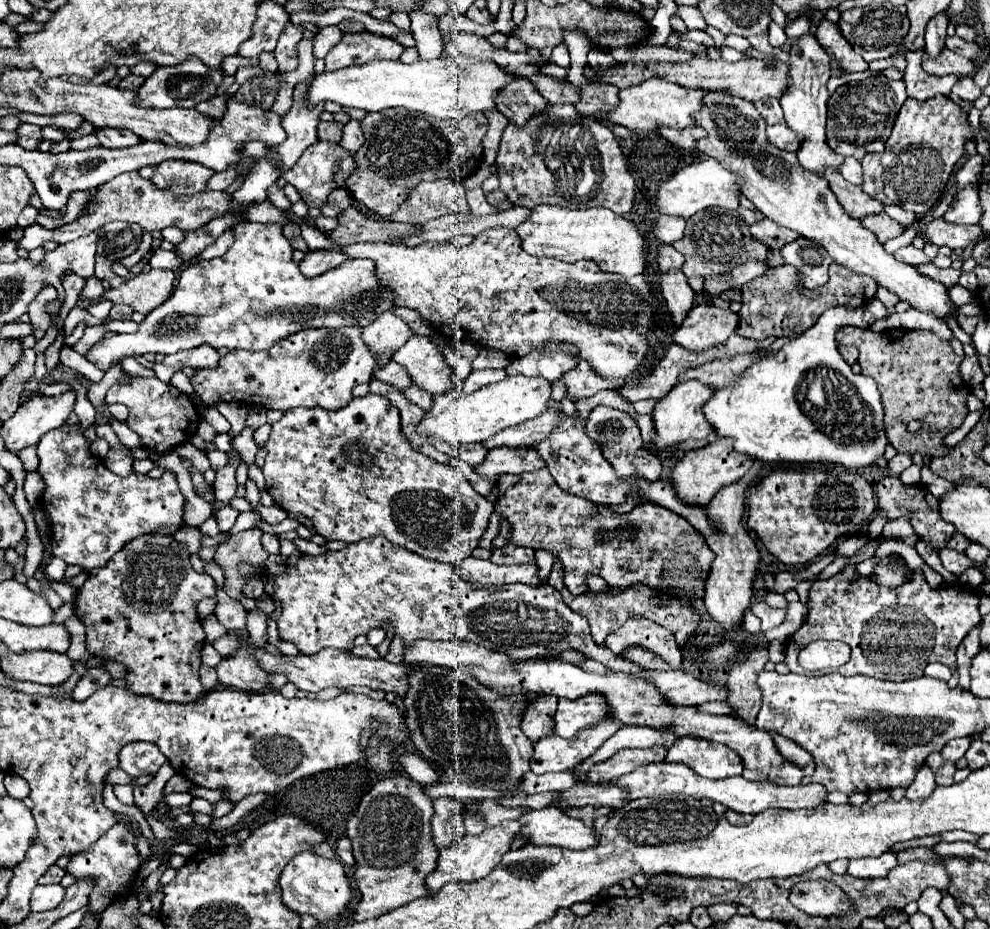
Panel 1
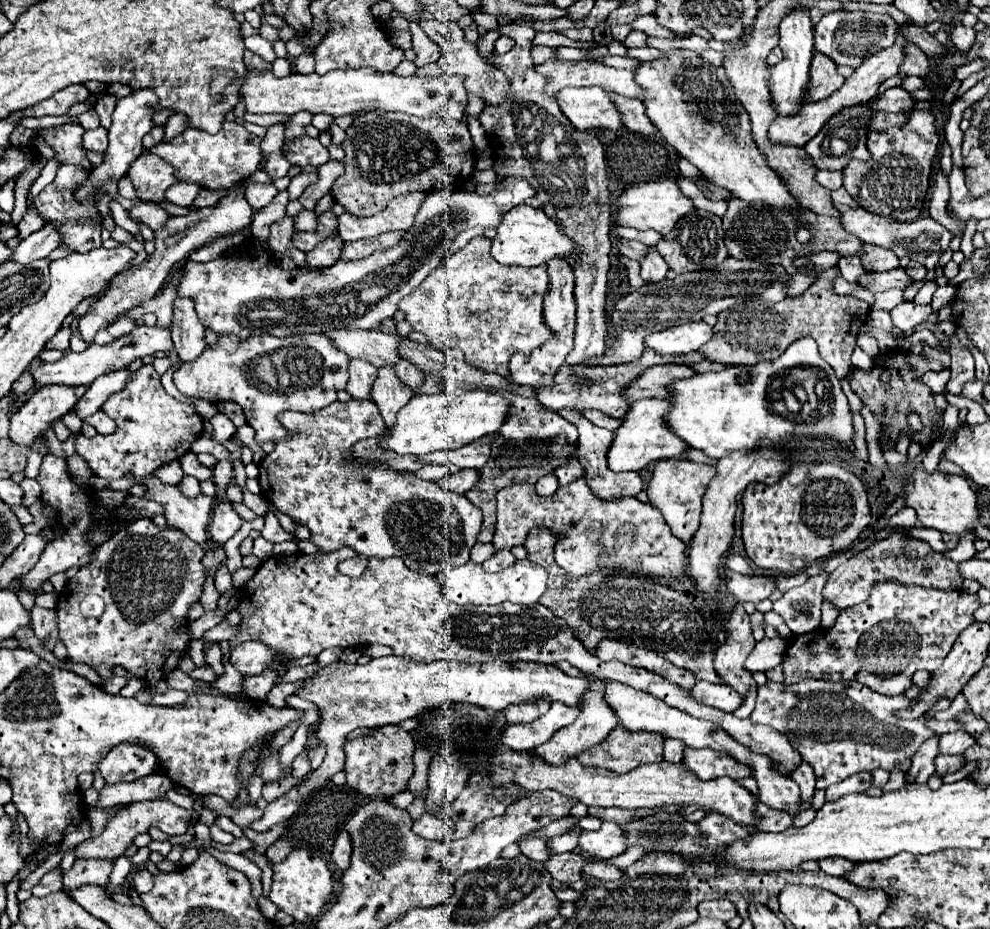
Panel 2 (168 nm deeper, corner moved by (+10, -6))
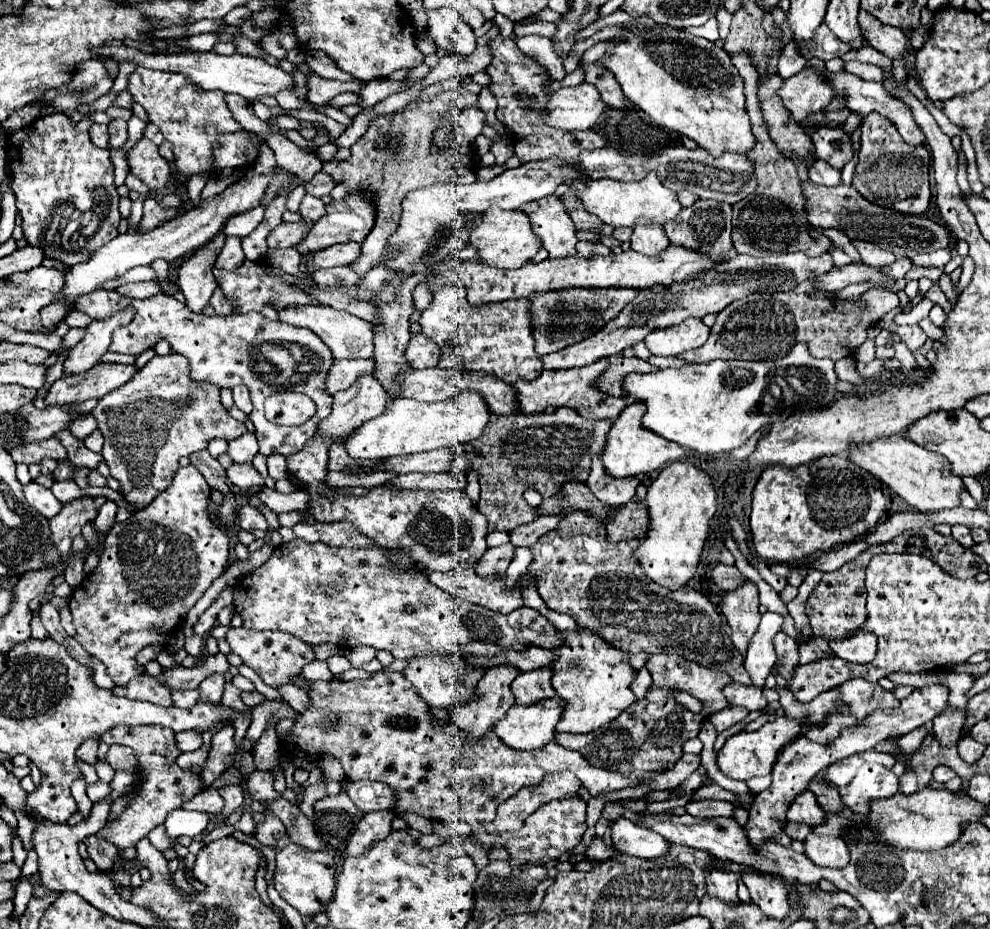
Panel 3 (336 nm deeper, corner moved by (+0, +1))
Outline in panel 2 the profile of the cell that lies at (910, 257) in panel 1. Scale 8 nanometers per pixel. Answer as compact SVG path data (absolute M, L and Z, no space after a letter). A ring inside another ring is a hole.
M876 245L862 247L862 267L866 271L892 271L898 269L898 257L890 253L890 249L882 249Z

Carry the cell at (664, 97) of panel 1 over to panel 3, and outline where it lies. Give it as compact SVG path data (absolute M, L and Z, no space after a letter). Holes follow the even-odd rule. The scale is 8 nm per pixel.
M588 82L560 88L546 106L550 112L548 124L558 126L558 130L588 130L602 114L606 114L606 102Z

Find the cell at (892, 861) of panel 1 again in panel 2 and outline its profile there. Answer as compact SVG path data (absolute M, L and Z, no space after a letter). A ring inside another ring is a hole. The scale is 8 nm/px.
M838 857L826 859L826 861L818 861L818 865L820 865L820 871L822 871L822 873L834 875L834 877L842 877L842 875L846 875L848 871L852 871L852 867L854 867L852 861L838 859Z

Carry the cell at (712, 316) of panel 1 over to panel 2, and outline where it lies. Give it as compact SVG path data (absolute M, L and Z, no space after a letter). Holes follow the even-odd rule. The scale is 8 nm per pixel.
M692 321L680 327L670 327L666 331L658 331L646 337L646 347L654 349L656 353L668 355L686 355L690 351L698 351L706 341L714 335L712 327L704 321Z

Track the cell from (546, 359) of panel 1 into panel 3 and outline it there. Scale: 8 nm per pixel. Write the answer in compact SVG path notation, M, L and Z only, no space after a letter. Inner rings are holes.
M552 194L548 198L524 204L522 210L528 210L532 218L532 230L540 234L544 248L550 252L550 258L566 258L578 254L576 230L558 196Z

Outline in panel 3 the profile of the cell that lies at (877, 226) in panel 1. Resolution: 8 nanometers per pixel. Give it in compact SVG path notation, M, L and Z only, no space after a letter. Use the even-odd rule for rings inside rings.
M736 54L732 58L740 76L744 78L744 94L748 114L752 118L752 130L756 134L756 150L748 156L754 162L754 174L758 178L758 186L754 194L736 202L732 206L732 242L738 254L748 256L764 256L770 252L804 252L808 256L820 256L828 252L834 244L828 236L824 236L818 228L808 224L806 216L806 200L800 188L800 178L796 174L796 164L784 158L776 146L772 146L772 138L768 138L768 130L760 126L760 110L756 110L756 70L752 70L752 62L748 62L748 54Z

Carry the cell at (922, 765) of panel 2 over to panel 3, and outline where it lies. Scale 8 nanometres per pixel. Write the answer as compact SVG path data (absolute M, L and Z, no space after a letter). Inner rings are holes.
M952 706L948 710L944 710L942 714L938 714L934 720L934 738L942 744L942 746L952 746L958 742L960 738L960 730L966 722L962 712L956 712Z

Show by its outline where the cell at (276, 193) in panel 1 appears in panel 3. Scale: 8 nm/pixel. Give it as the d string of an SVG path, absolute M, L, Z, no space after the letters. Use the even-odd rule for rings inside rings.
M262 142L262 154L260 154L260 158L256 158L256 162L254 162L254 174L270 174L274 168L276 168L276 160L274 160L274 154L272 154L272 150L266 146L266 142Z

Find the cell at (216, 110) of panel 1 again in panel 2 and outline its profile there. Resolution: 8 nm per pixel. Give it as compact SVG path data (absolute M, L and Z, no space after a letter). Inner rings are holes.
M172 115L168 123L164 125L164 139L162 141L172 141L186 129L186 119L182 115Z

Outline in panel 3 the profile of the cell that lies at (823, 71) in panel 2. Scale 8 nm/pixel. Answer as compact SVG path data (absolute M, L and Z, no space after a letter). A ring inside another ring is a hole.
M808 58L808 66L802 72L784 80L780 98L784 98L784 106L788 106L798 124L802 124L804 114L828 106L834 98L834 86L826 78L824 60Z

